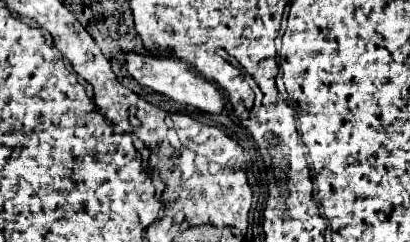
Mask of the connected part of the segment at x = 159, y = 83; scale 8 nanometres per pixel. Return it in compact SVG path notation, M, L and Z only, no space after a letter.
M127 54L127 70L129 74L143 86L159 92L159 94L165 94L181 104L189 104L189 106L195 106L199 110L205 110L205 112L211 112L211 114L217 114L225 108L225 98L223 98L223 92L217 90L209 80L205 80L203 76L197 76L189 64L181 62L181 60L173 60L173 58L157 58L157 56L147 56L147 54Z

